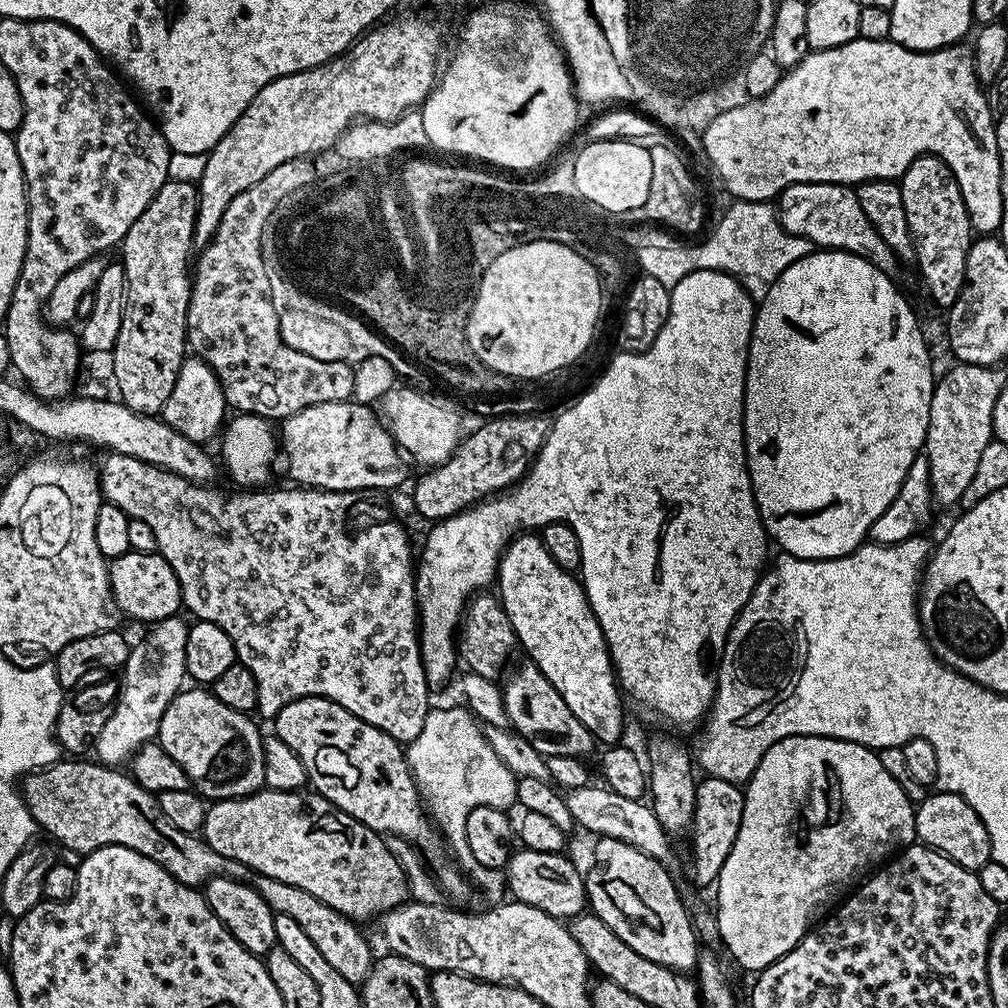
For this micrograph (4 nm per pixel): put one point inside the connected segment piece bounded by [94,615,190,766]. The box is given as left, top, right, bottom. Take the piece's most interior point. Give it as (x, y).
(156, 668)

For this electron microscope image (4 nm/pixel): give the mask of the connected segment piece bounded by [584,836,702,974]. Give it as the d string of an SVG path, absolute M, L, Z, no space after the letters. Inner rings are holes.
M599 837L596 861L593 869L586 875L584 889L588 891L587 907L598 918L602 918L602 922L606 922L606 926L610 926L610 930L614 930L614 934L618 934L618 938L622 938L622 942L630 946L630 950L642 954L642 958L650 958L650 962L672 968L675 972L688 974L697 967L702 948L688 916L688 908L679 897L671 874L650 854L643 853L618 838Z

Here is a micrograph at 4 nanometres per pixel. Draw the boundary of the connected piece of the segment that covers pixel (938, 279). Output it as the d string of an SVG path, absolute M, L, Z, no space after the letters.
M919 156L898 183L916 251L914 264L920 267L924 288L941 310L952 308L954 302L958 302L958 293L964 285L966 254L974 239L969 201L962 198L962 190L950 166L937 156Z

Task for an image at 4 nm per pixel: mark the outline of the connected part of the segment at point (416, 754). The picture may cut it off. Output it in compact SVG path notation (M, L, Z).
M433 707L429 711L422 734L407 745L408 768L412 771L416 789L420 791L432 823L439 828L445 845L458 861L459 867L479 891L481 888L486 895L496 896L500 891L505 891L506 876L501 869L488 867L472 853L470 817L478 806L511 809L516 804L518 777L491 749L480 720L467 707L459 707Z

